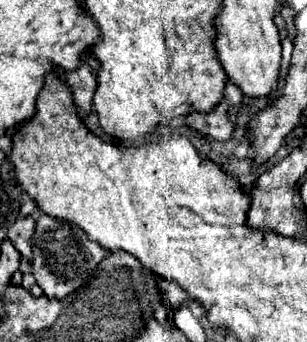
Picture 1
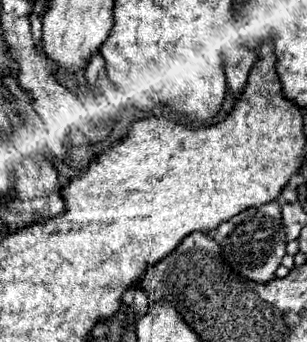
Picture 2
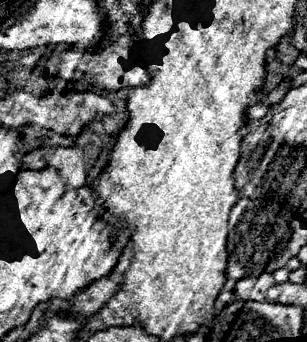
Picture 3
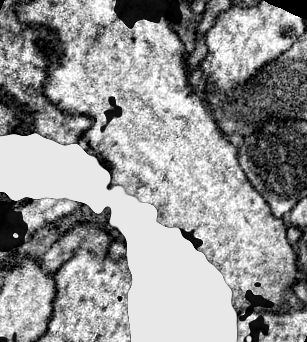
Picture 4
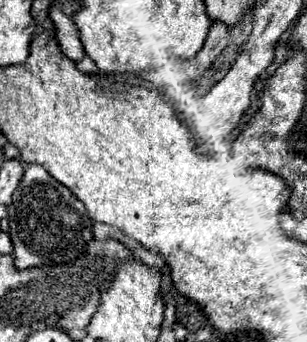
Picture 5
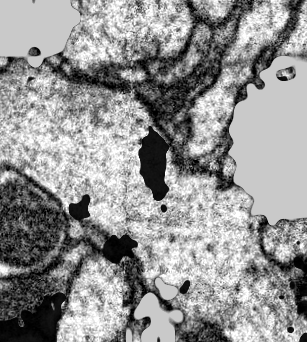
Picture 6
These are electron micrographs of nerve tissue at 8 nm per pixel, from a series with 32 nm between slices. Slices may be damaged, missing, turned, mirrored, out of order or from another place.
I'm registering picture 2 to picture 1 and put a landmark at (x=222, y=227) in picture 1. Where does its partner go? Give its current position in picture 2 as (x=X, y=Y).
(x=91, y=215)

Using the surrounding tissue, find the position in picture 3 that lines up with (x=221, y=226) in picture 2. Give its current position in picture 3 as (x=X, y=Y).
(x=234, y=211)

